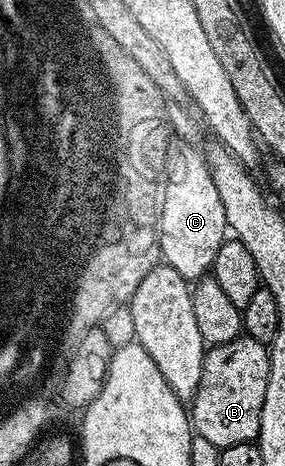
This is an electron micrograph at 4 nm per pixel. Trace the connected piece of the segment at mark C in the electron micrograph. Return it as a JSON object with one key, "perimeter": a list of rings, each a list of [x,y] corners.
{"perimeter":[[[173,142],[168,145],[163,187],[165,197],[161,211],[161,227],[157,229],[161,243],[161,260],[168,267],[179,270],[182,281],[196,282],[212,269],[215,254],[219,254],[219,246],[227,239],[222,199],[219,198],[218,187],[215,186],[211,170],[198,147],[182,142]]]}

